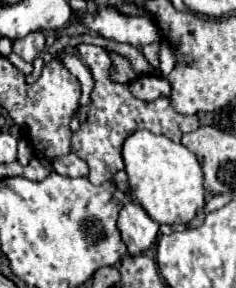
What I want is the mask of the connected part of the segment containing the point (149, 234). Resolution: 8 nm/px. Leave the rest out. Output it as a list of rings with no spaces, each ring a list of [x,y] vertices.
[[[128,202],[120,210],[118,228],[122,232],[122,240],[128,246],[132,256],[142,254],[144,250],[152,248],[158,240],[158,222],[154,222],[140,204]]]

